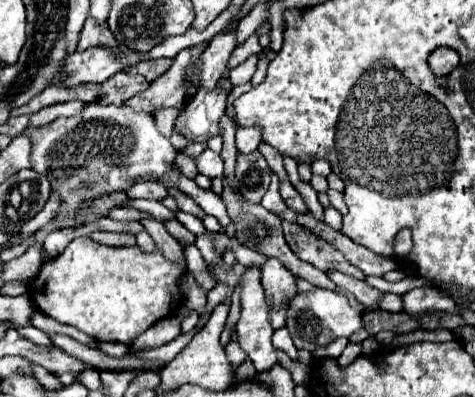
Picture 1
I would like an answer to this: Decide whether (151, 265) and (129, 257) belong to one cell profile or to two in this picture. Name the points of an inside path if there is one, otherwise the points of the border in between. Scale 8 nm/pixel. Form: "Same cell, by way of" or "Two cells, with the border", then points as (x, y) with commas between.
Same cell, by way of (140, 260)

